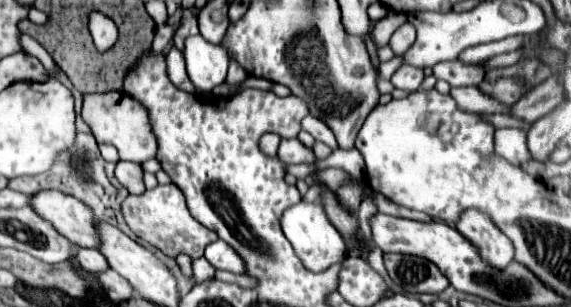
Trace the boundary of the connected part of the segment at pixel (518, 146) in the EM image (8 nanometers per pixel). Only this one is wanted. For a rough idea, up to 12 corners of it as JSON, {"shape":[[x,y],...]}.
{"shape":[[496,129],[494,153],[516,167],[532,161],[522,129]]}

